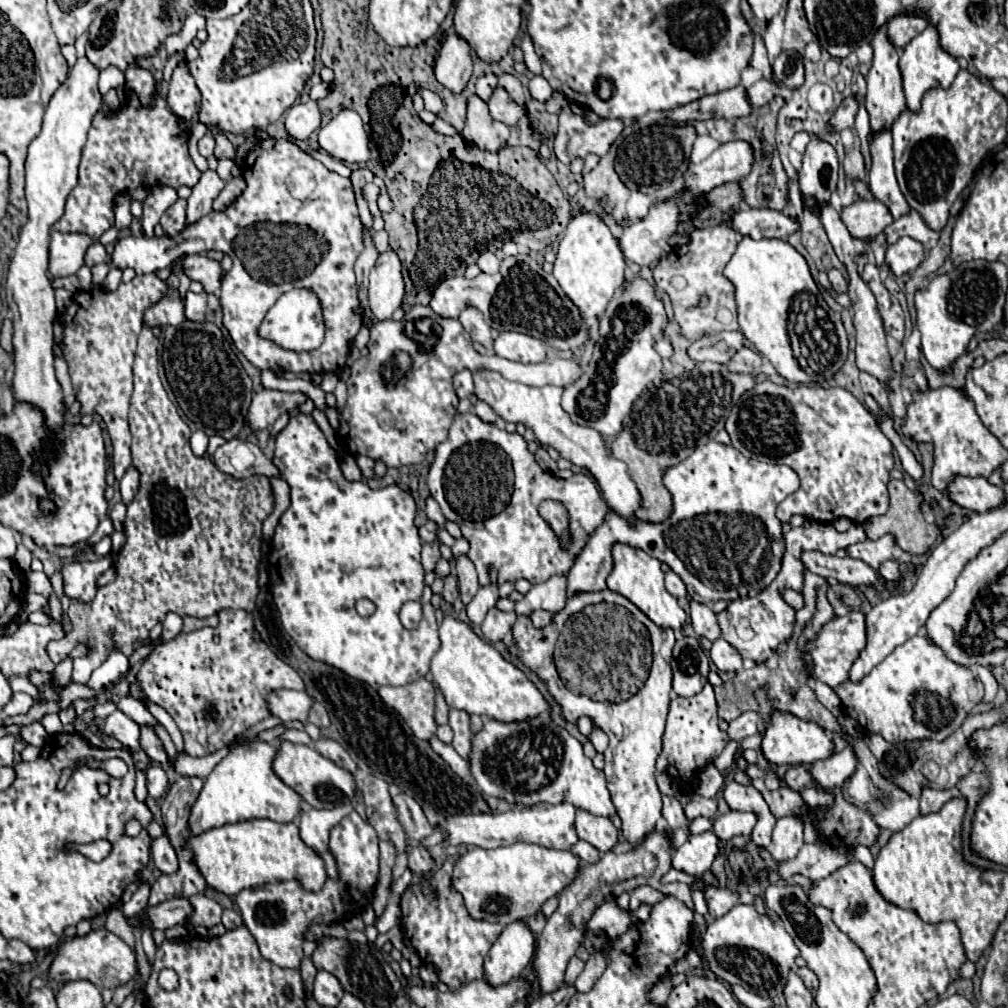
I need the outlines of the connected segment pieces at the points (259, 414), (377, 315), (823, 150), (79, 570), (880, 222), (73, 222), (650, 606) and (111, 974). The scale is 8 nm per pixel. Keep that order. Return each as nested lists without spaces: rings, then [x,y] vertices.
[[[261,390],[255,394],[249,408],[249,424],[255,430],[269,428],[283,412],[305,404],[307,394],[303,392],[279,392],[279,390]]]
[[[387,250],[375,262],[369,274],[369,308],[375,320],[387,320],[403,300],[401,262],[393,250]]]
[[[813,138],[811,144],[807,146],[805,154],[803,154],[803,168],[797,174],[797,186],[799,186],[799,192],[803,196],[803,206],[811,214],[819,214],[821,208],[829,202],[831,194],[835,192],[835,188],[837,188],[837,168],[839,168],[839,164],[837,164],[837,154],[835,154],[833,146],[823,142],[823,140]]]
[[[101,558],[97,562],[73,562],[61,568],[63,572],[63,590],[69,598],[77,598],[81,602],[89,602],[97,592],[95,580],[101,572],[109,568],[109,560]]]
[[[857,200],[841,210],[841,220],[853,238],[869,240],[893,222],[891,212],[877,200]]]
[[[129,66],[125,72],[125,86],[129,90],[125,106],[115,110],[111,116],[103,116],[101,112],[95,114],[89,130],[89,142],[85,144],[85,154],[79,166],[79,184],[67,198],[65,214],[55,224],[57,230],[85,232],[93,238],[99,238],[113,226],[113,200],[117,194],[137,186],[157,184],[171,188],[193,188],[199,182],[201,172],[195,168],[187,152],[187,138],[181,136],[179,122],[169,112],[165,102],[167,82],[163,82],[161,96],[155,102],[151,102],[153,84],[151,72]]]
[[[613,546],[613,572],[607,578],[607,586],[609,590],[625,596],[627,600],[631,600],[643,614],[647,614],[659,628],[671,628],[671,630],[681,630],[687,622],[687,614],[685,610],[679,606],[677,598],[673,594],[669,594],[665,590],[663,584],[663,570],[661,570],[661,562],[649,554],[645,554],[643,550],[631,548],[631,546]]]
[[[99,928],[95,932],[89,932],[87,936],[79,938],[75,936],[71,942],[63,942],[57,948],[57,956],[49,968],[49,978],[55,982],[71,982],[71,980],[89,980],[97,988],[119,988],[135,978],[137,974],[137,960],[135,950],[129,948],[119,936],[107,932],[105,928]]]

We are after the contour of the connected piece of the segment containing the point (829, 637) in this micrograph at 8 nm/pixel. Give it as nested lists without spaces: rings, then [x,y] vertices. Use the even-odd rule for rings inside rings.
[[[849,612],[847,616],[837,616],[829,624],[823,626],[819,638],[807,644],[807,652],[813,656],[813,674],[825,682],[827,686],[835,688],[849,680],[849,670],[859,658],[859,654],[867,646],[867,632],[865,632],[865,614],[863,612]]]

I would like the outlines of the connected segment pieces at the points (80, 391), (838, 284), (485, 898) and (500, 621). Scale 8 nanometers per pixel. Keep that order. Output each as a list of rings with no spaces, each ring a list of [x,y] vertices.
[[[143,274],[135,276],[129,284],[121,282],[117,290],[105,292],[101,288],[89,292],[77,292],[73,296],[73,304],[65,312],[63,320],[63,358],[69,364],[69,376],[77,390],[77,400],[81,402],[81,414],[97,412],[103,422],[107,424],[107,432],[113,442],[113,468],[115,478],[121,480],[123,472],[131,466],[131,432],[127,424],[129,414],[129,400],[133,394],[133,360],[137,350],[137,336],[145,326],[145,310],[155,306],[159,300],[167,296],[167,284],[157,278],[157,274]]]
[[[831,268],[831,270],[827,272],[827,276],[829,276],[829,280],[831,280],[831,284],[833,284],[833,290],[835,290],[837,294],[847,292],[847,280],[845,280],[845,276],[843,276],[837,268]]]
[[[515,842],[493,850],[475,848],[459,856],[451,874],[451,886],[463,896],[465,910],[473,920],[507,926],[537,914],[545,900],[559,894],[575,878],[577,866],[579,860],[571,852],[527,842]]]
[[[499,608],[489,610],[487,618],[485,618],[483,624],[481,624],[483,636],[485,636],[489,642],[493,642],[493,644],[505,640],[507,634],[511,632],[511,626],[513,626],[515,618],[517,618],[515,612],[503,612],[503,610],[499,610]]]

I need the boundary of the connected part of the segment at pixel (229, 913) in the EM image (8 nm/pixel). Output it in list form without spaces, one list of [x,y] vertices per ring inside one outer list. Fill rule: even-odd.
[[[223,910],[223,926],[227,928],[227,930],[235,930],[235,928],[239,928],[243,922],[241,922],[241,916],[239,916],[239,912],[235,912],[235,910]]]

